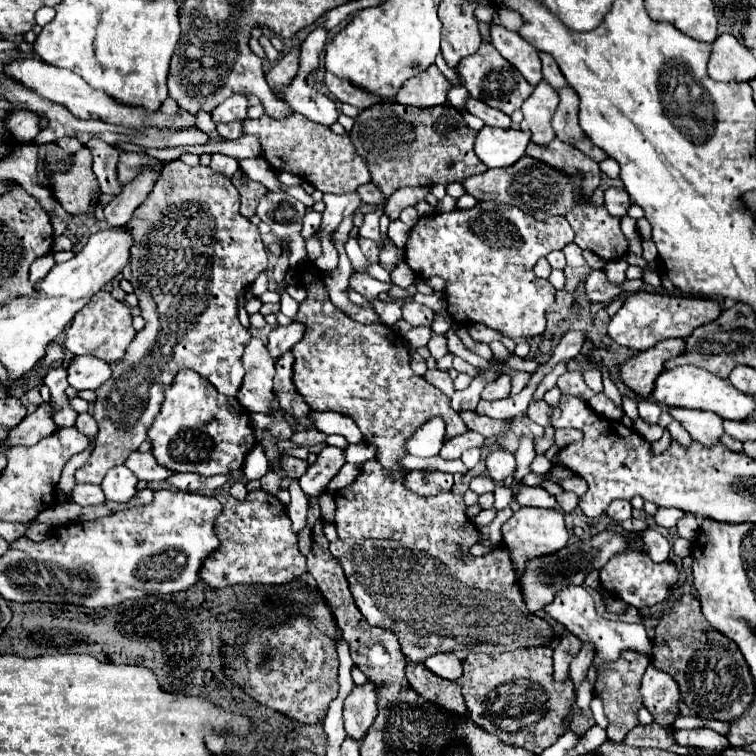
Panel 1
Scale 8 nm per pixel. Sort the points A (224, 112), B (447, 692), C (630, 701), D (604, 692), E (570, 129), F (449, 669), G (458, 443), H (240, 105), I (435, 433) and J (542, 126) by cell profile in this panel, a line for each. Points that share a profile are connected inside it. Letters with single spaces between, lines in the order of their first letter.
A H
B
C D
E
F
G
I
J

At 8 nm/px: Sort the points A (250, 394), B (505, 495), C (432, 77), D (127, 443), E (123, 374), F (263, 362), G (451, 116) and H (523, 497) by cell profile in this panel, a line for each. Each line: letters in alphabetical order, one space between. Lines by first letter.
A F
B
C
D E
G
H

